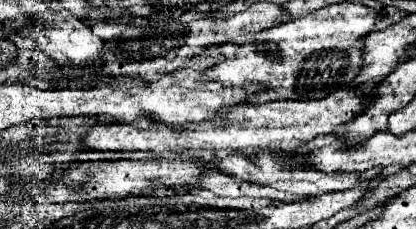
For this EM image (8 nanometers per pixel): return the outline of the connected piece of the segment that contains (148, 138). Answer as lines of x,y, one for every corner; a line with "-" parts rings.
337,90
335,94
329,94
327,98
321,100
277,100
277,102
267,102
267,104
245,104
245,106
235,106
229,110
229,120
223,122
221,118
213,122
201,122
201,124
191,124
191,126
165,126
165,124
111,124
111,126
95,126
83,136
83,144
91,150
147,150
153,154
163,154
163,152
183,152
183,150
229,150
229,152
245,152
251,154
253,150
283,150
291,152
297,150
299,146
307,144
313,140
317,134
333,134
335,126
349,122
353,116
357,116
363,110
363,94
361,92
351,92
351,90

